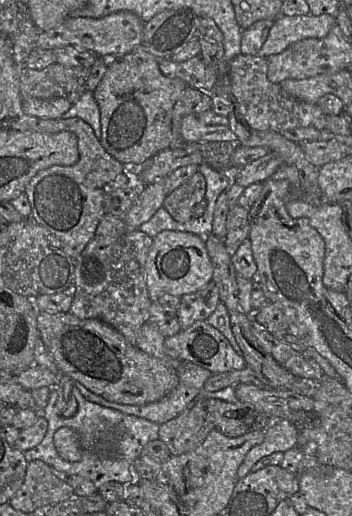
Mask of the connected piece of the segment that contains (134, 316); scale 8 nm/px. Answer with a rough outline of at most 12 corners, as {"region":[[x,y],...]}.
{"region":[[105,214],[74,259],[69,312],[135,345],[153,239]]}

